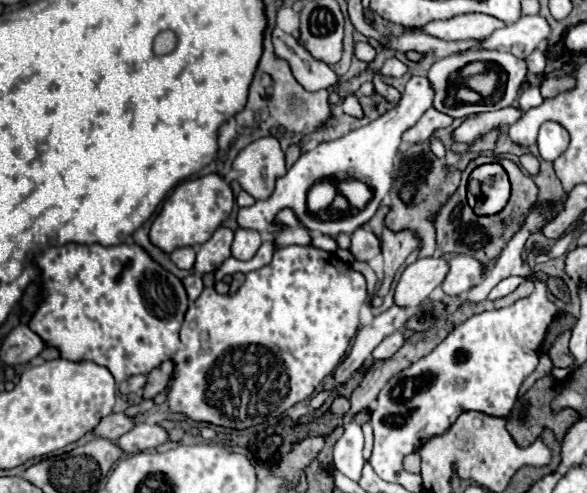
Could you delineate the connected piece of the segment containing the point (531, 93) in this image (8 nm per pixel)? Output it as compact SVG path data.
M524 89L524 91L522 91L522 95L520 95L518 105L520 105L520 109L522 109L522 111L528 111L530 107L540 105L542 101L544 101L544 99L542 99L542 95L540 95L540 91L538 91L538 89Z

